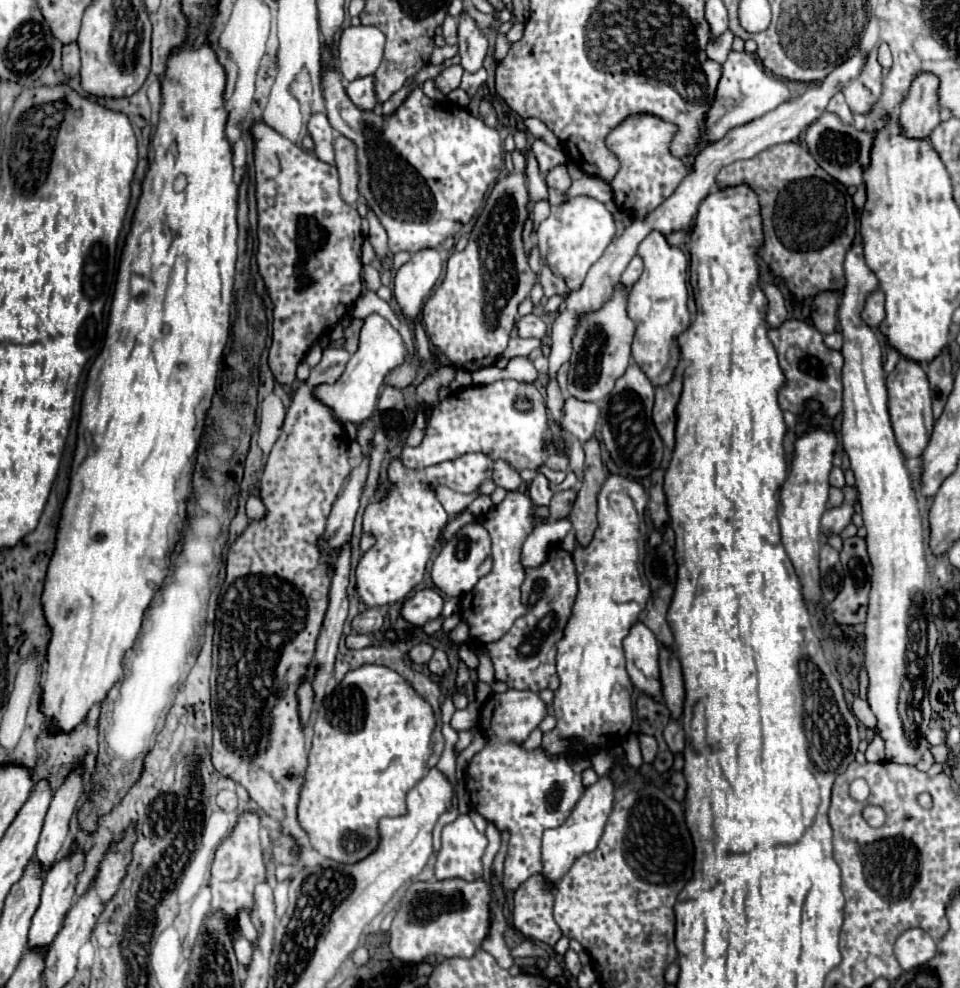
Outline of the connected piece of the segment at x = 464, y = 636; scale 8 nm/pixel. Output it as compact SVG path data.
M461 622L461 624L457 624L453 630L451 630L451 634L449 634L449 638L455 642L455 644L461 644L461 642L467 642L469 640L469 626L465 624L465 622Z

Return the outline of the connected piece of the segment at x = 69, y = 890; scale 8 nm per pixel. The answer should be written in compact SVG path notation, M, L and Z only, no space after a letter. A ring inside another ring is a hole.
M73 846L71 856L59 860L45 876L43 882L43 890L41 890L41 904L31 920L31 928L29 928L29 940L27 940L27 950L33 950L35 946L43 948L49 946L55 940L55 934L59 934L59 930L63 928L63 918L67 916L67 910L75 904L75 884L77 884L77 874L83 870L83 854L79 852L79 848Z

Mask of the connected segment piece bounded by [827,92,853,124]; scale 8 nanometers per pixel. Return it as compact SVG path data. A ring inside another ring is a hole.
M839 92L839 94L835 94L835 96L831 98L831 102L829 102L829 106L827 106L827 112L837 114L837 116L839 116L843 122L847 122L847 124L853 122L853 114L851 114L849 106L845 104L845 96L843 96L843 92Z

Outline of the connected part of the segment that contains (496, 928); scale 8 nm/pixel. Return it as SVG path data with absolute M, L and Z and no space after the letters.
M493 898L491 908L493 908L493 924L491 924L491 928L489 928L489 936L487 936L485 942L483 942L483 950L487 950L489 954L493 954L495 960L497 960L497 964L499 964L501 968L509 970L509 968L515 964L513 958L511 958L511 954L509 954L509 948L507 948L507 944L505 944L505 940L503 940L503 934L505 934L505 930L509 928L509 924L507 924L507 920L505 920L505 916L503 916L503 910L497 906L495 898Z

